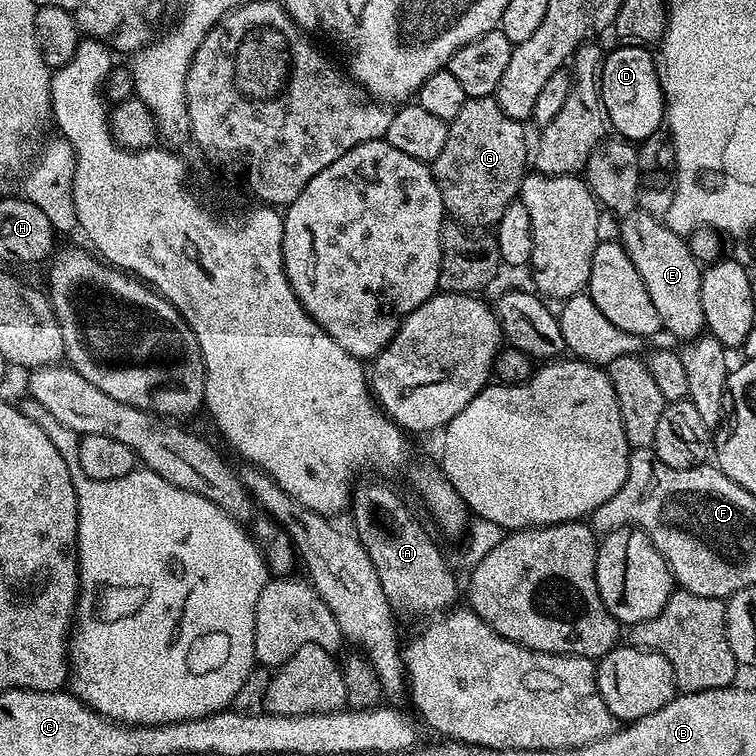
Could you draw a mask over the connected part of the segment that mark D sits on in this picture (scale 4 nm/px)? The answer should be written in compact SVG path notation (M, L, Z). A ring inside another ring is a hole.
M624 44L622 48L611 50L605 55L602 74L600 75L600 96L603 98L604 111L609 125L621 139L638 144L638 141L650 137L665 121L664 91L661 90L657 61L645 45Z

